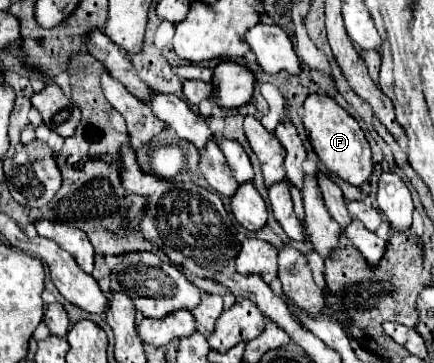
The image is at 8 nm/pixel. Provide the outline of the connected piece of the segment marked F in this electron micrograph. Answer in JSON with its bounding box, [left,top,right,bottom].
[303,93,373,187]

